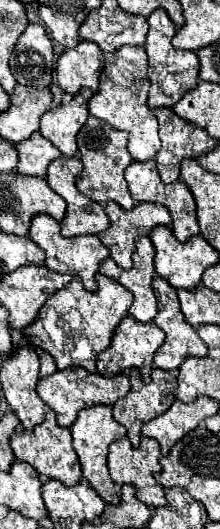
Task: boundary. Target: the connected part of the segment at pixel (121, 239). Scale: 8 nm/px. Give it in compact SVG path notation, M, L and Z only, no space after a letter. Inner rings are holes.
M107 202L105 212L111 226L99 238L109 248L111 258L119 264L119 268L131 268L131 256L139 236L147 236L159 224L171 226L169 210L161 204L141 202L133 210L123 210L115 202Z

